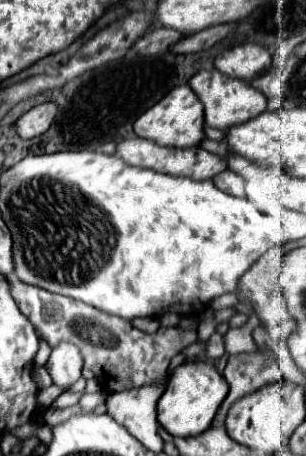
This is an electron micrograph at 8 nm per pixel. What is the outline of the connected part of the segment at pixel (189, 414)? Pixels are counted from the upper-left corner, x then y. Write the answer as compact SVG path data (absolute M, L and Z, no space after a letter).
M194 360L176 366L158 400L158 422L172 436L198 436L210 428L222 400L228 394L228 382L210 362Z

